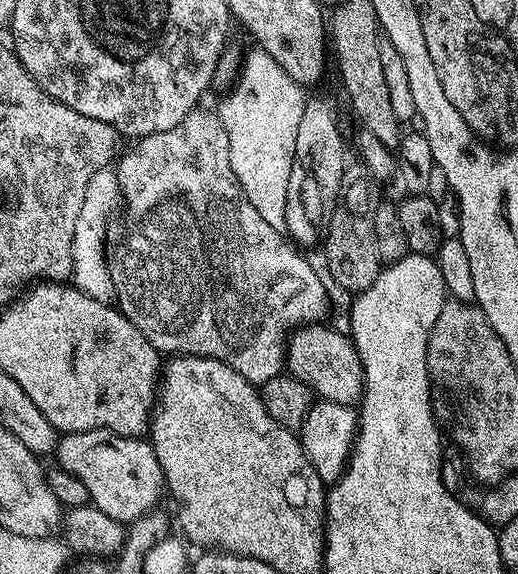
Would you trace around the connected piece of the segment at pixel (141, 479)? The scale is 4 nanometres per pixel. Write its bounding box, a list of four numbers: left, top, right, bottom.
[58,431,165,525]

